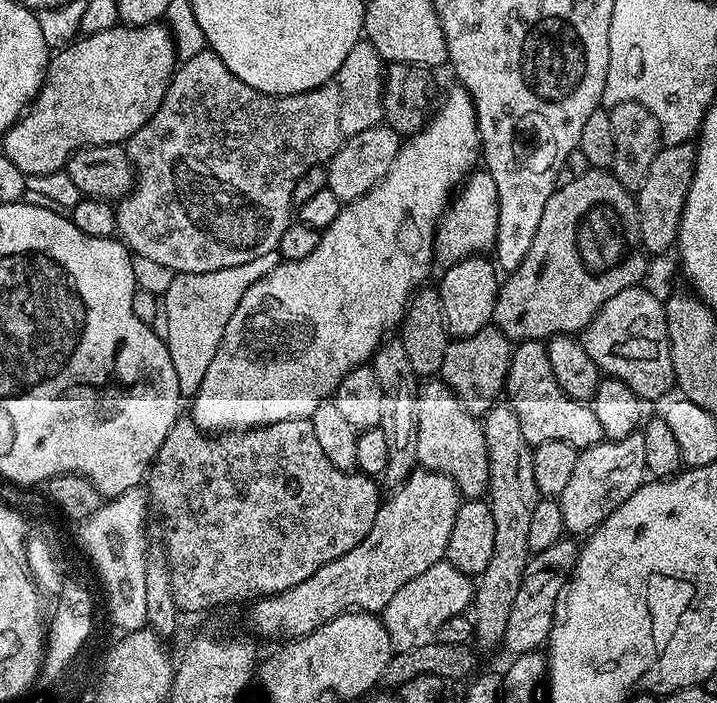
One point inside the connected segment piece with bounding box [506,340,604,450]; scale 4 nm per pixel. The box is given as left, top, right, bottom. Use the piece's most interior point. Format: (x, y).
(546, 414)

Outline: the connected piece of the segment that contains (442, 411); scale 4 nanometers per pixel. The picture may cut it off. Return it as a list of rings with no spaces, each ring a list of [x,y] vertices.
[[[428,378],[420,385],[418,394],[417,465],[425,472],[441,472],[454,482],[461,497],[480,498],[488,491],[490,482],[490,458],[486,446],[484,425],[471,416],[462,402],[439,378]]]

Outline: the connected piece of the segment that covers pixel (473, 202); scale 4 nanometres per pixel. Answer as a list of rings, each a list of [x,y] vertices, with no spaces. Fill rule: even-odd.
[[[487,170],[473,171],[455,193],[448,211],[440,217],[440,225],[436,228],[435,263],[446,269],[471,256],[491,253],[496,247],[498,208],[498,186],[494,186],[494,178],[490,178]]]

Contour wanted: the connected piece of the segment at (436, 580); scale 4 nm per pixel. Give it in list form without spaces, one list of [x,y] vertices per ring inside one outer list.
[[[447,559],[430,566],[430,570],[418,574],[418,578],[410,578],[410,582],[406,582],[406,586],[402,586],[402,590],[398,590],[398,594],[394,594],[390,602],[386,602],[382,613],[393,649],[396,652],[405,652],[433,643],[442,622],[465,615],[471,609],[473,599],[473,581],[454,566],[450,566]]]

